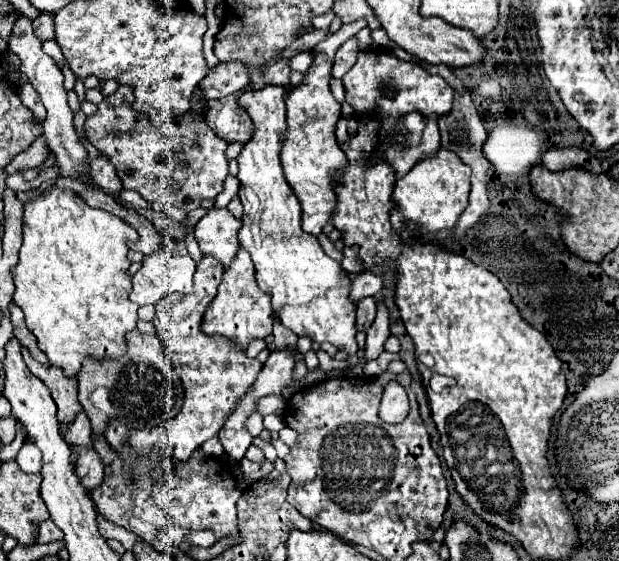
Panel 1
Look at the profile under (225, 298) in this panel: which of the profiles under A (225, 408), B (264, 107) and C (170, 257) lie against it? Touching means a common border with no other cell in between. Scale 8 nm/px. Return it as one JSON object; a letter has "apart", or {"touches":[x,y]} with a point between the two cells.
{"A":{"touches":[206,310]},"B":{"touches":[256,280]},"C":"apart"}

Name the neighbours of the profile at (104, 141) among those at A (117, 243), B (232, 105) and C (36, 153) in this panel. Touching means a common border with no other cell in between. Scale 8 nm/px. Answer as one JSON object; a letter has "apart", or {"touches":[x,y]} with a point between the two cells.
{"A":"apart","B":{"touches":[212,130]},"C":"apart"}

